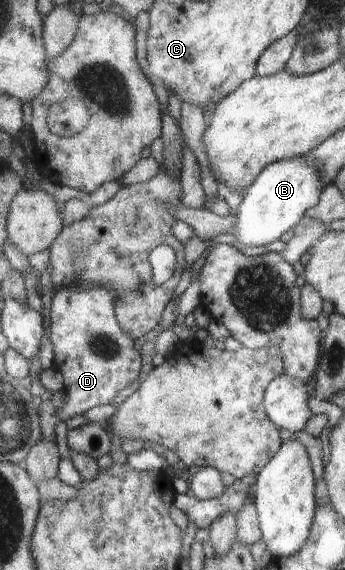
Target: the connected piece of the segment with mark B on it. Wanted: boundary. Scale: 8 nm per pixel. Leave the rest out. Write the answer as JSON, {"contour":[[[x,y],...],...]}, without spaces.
{"contour":[[[310,154],[280,160],[265,168],[259,179],[247,190],[244,204],[237,213],[235,236],[244,246],[268,246],[296,228],[308,211],[322,202],[328,180],[324,168],[310,162]]]}

